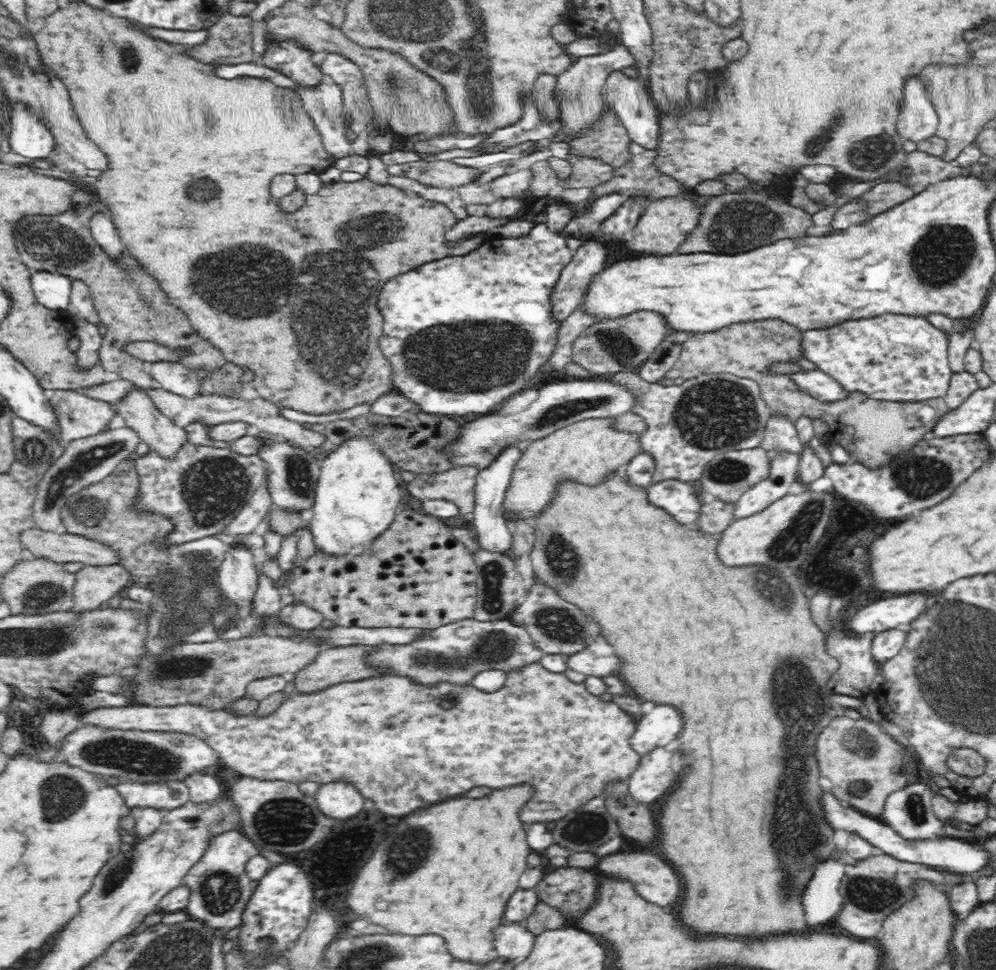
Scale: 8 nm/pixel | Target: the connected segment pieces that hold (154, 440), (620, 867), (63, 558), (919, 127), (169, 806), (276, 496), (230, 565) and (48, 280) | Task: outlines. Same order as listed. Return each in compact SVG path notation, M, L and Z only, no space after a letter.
M133 392L128 399L115 406L119 414L125 420L126 427L134 429L143 442L159 453L162 457L170 458L188 443L188 432L178 426L174 421L162 415L152 400L145 392Z
M615 852L603 857L599 860L595 867L596 871L605 873L606 876L620 877L621 881L630 881L634 886L634 882L638 886L634 886L634 890L648 902L654 902L658 906L672 906L678 900L678 890L680 890L680 880L674 874L674 870L664 864L658 856L646 854L646 852Z
M34 526L21 533L20 542L29 557L44 557L58 563L82 562L91 568L120 564L118 553L109 545L64 530L47 532Z
M910 76L903 88L902 108L897 116L899 136L904 140L926 140L934 135L939 124L937 110L931 103L930 95L917 76Z
M126 781L113 787L121 794L130 810L152 808L165 813L190 802L189 788L185 781L161 781L150 784Z
M250 427L250 433L254 433L260 441L260 455L266 463L264 483L267 485L273 504L284 510L304 510L310 508L315 499L315 490L318 486L321 465L311 451L306 451L300 446L288 443L272 434L256 431Z
M237 546L226 553L217 574L219 588L242 614L250 614L255 605L259 583L256 566L250 550Z
M34 271L31 274L31 288L38 303L46 308L66 310L70 302L71 281L66 275L47 271Z

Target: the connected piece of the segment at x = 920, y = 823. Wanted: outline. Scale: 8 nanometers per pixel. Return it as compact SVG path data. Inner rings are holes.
M925 783L906 785L887 797L886 808L883 809L880 818L906 840L926 840L947 836L948 832L954 827L963 830L973 828L967 822L955 822L955 820L942 822L934 814L933 799L935 796L936 794L932 792L930 786Z

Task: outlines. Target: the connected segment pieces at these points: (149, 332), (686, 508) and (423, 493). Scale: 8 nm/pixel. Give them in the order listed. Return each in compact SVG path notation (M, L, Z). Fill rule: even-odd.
M93 201L88 205L77 206L71 208L62 214L50 216L50 220L58 222L60 226L73 228L74 232L88 244L92 246L92 276L86 280L88 288L91 292L91 300L95 311L98 312L100 323L104 324L106 334L99 348L99 360L101 366L110 372L120 374L122 378L131 381L142 389L154 388L157 384L153 380L151 373L147 369L147 365L142 361L142 380L138 382L136 376L136 364L132 364L132 355L126 354L124 350L120 350L120 346L128 344L128 342L148 341L156 342L164 345L173 351L190 350L188 358L182 358L182 364L191 369L202 368L208 373L213 373L221 369L226 360L223 354L220 358L194 358L196 354L200 356L200 348L202 350L214 350L208 341L203 339L196 333L189 320L180 309L169 303L167 295L159 288L157 281L147 275L142 266L134 258L126 258L126 272L122 272L114 262L110 264L110 260L106 260L106 254L102 252L102 247L95 243L92 236L90 222L93 215L99 214L101 211L106 212L105 203ZM126 276L126 282L122 282Z
M670 479L653 483L646 491L650 504L670 513L681 525L694 527L703 503L696 484Z
M456 466L436 474L416 473L407 490L412 494L412 504L421 500L447 500L456 504L461 516L469 518L475 507L478 473L478 468Z

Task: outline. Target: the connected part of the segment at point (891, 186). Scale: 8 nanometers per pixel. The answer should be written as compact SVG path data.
M892 179L890 182L881 182L861 194L862 200L866 201L866 212L873 217L878 213L886 212L886 209L903 201L910 200L914 191L902 183Z

